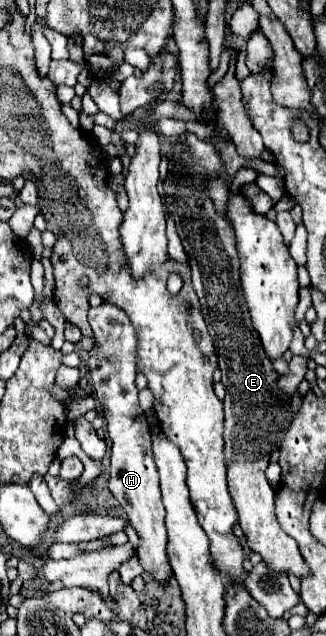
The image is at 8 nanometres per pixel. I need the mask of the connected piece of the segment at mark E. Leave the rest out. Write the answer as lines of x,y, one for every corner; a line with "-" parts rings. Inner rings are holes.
188,134
186,138
186,146
188,150
184,150
180,144
174,146
172,150
172,158
178,162
182,162
182,166
186,168
186,176
188,176
188,170
192,172
192,180
186,180
186,186
164,186
164,204
168,206
174,222
176,222
176,230
178,230
178,236
182,238
182,244
184,244
184,250
188,252
190,256
190,268
192,268
192,284
194,284
194,290
200,298
200,304
202,304
202,314
204,314
204,320
208,324
208,330
210,330
210,336
214,338
214,350
218,354
218,364
220,364
220,372
222,372
222,384
226,388
226,396
224,396
224,414
226,414
226,420
224,420
224,460
226,460
226,468
228,468
228,490
230,490
230,496
232,496
232,502
234,502
234,508
236,508
236,514
238,514
238,524
248,540
248,546
252,552
260,554
262,556
262,562
266,562
266,566
278,574
288,574
292,572
296,578
306,578
310,574
310,568
306,566
300,550
298,550
298,544
294,538
290,538
286,532
282,532
280,524
276,522
276,514
274,514
274,490
270,488
266,476
264,476
264,470
270,462
270,454
278,448
280,440
284,438
288,426
292,424
292,418
294,414
298,412
300,408
300,394
296,392
294,398
288,398
288,394
284,394
276,380
278,380
278,374
274,372
272,368
272,362
270,358
266,356
264,348
262,348
262,342
258,338
258,332
254,330
252,322
250,322
250,314
248,314
248,306
246,306
246,300
244,300
244,294
242,294
242,286
240,286
240,258
236,254
236,246
234,246
234,232
232,232
232,226
226,218
220,218
206,194
206,188
204,188
204,182
202,182
202,174
210,174
210,172
224,172
222,168
222,160
220,156
216,154
214,146
196,138
194,134
-
236,448
246,448
246,454
242,452
236,452

